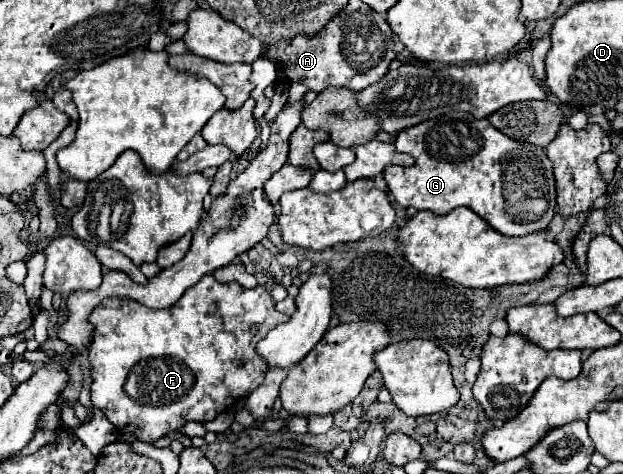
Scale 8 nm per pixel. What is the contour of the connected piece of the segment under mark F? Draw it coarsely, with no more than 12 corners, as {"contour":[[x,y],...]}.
{"contour":[[204,275],[92,313],[92,403],[156,443],[264,381],[288,321]]}

